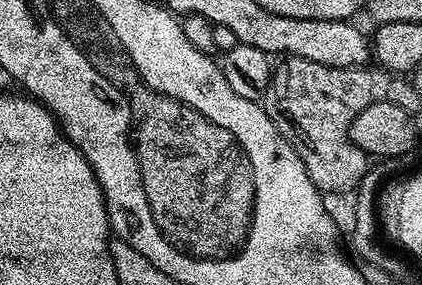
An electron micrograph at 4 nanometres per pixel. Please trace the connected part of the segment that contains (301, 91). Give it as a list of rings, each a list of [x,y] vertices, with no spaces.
[[[285,56],[273,64],[270,72],[264,106],[268,117],[276,125],[276,129],[293,145],[300,157],[310,180],[318,186],[319,191],[350,191],[353,192],[366,176],[368,156],[354,144],[350,136],[350,126],[356,117],[370,103],[375,102],[374,79],[369,70],[360,67],[329,67],[316,65],[316,61],[304,61],[304,57]]]

